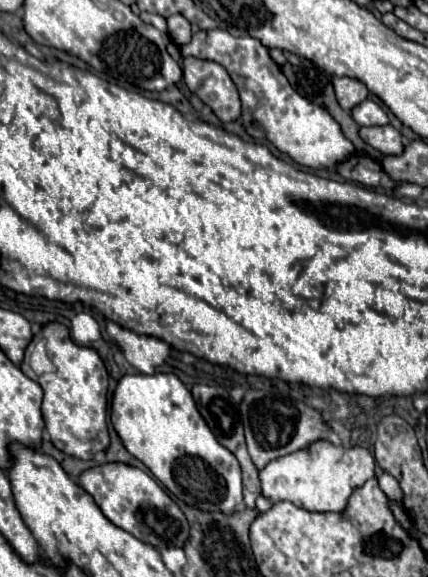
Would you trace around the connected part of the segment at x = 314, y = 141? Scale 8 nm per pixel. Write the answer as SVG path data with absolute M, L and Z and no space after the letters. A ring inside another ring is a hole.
M209 29L209 31L195 33L191 43L181 45L181 53L183 53L183 57L193 55L199 59L215 61L227 69L227 73L231 75L233 83L239 89L241 103L243 103L243 123L245 123L245 129L251 137L271 141L281 153L287 153L291 159L295 159L297 163L301 163L305 167L311 167L311 169L337 167L339 163L343 163L345 159L349 159L355 153L353 143L343 135L339 123L323 107L303 99L289 85L287 77L281 73L281 67L269 57L269 49L265 45L261 45L261 41L257 41L253 37L233 37L229 31L223 31L223 29Z

